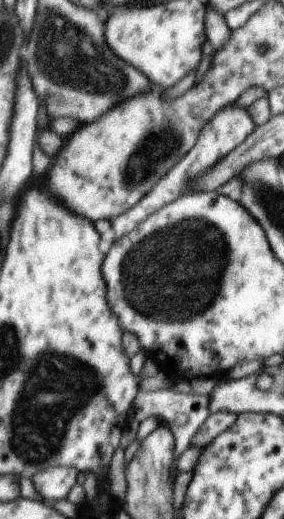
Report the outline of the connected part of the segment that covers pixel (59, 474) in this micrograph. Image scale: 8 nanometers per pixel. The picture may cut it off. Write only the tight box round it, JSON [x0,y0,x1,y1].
[33,466,79,500]

